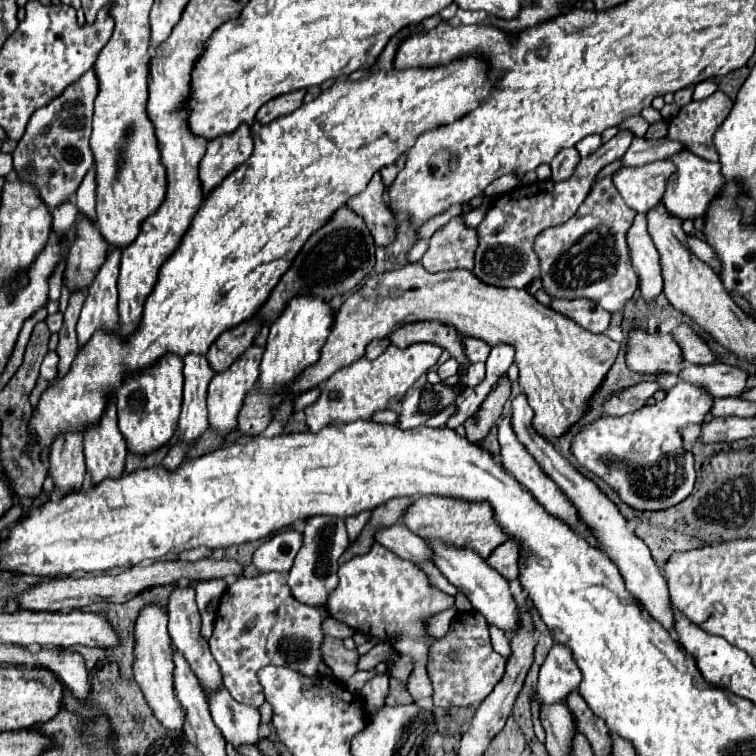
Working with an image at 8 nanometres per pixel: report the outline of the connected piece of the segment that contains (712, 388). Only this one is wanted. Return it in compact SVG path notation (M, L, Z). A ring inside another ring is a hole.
M708 364L708 366L686 366L680 378L706 388L714 398L738 398L748 390L748 372L728 366L728 364Z

